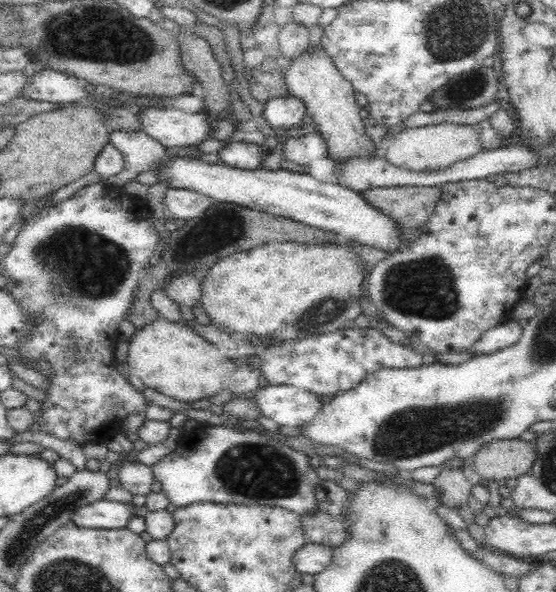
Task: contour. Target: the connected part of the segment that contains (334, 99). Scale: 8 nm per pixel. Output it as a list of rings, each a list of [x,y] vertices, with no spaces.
[[[321,44],[310,46],[307,52],[292,59],[285,69],[285,84],[289,95],[306,103],[306,114],[310,114],[318,133],[326,141],[326,156],[334,162],[350,157],[376,157],[376,146],[365,134],[365,127],[358,112],[361,107],[356,104],[352,84],[338,71],[334,61],[328,56]]]

